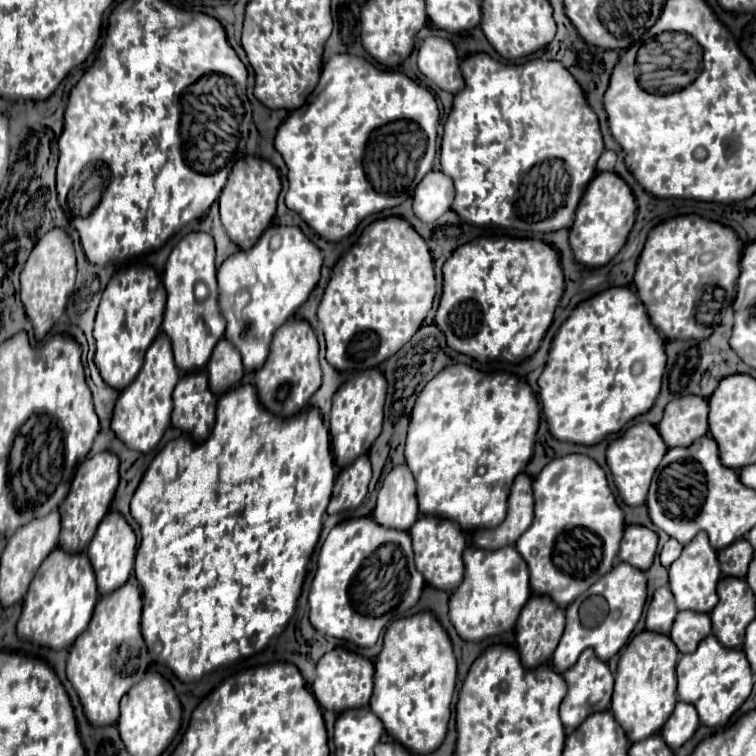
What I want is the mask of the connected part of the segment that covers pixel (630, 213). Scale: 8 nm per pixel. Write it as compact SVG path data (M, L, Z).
M598 173L584 191L576 209L574 225L570 229L570 247L576 261L588 267L606 265L626 243L626 237L634 225L634 215L636 201L626 181L616 173Z

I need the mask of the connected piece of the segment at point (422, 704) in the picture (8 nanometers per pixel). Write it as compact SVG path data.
M430 611L416 613L412 617L402 617L390 623L384 633L384 645L376 657L374 673L374 693L370 699L370 709L378 719L382 719L388 735L400 741L406 749L414 753L432 753L440 747L446 737L450 721L450 701L456 685L456 657L452 653L452 643L448 633L442 629L438 619Z

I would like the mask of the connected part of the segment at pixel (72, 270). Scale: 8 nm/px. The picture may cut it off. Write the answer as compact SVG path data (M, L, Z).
M54 227L54 231L48 231L46 235L42 235L42 239L38 239L20 275L22 303L26 315L34 325L36 339L42 339L50 331L50 327L58 321L58 317L64 313L68 297L74 291L74 279L76 279L76 255L72 239L64 229Z

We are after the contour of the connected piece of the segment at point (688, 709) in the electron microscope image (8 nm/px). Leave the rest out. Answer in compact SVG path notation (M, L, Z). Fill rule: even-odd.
M678 701L670 719L662 727L662 737L668 743L668 747L676 749L676 747L684 745L694 735L696 729L698 729L696 709L690 703Z

